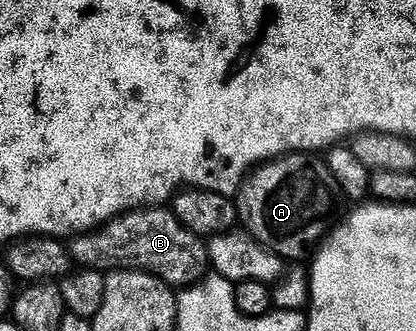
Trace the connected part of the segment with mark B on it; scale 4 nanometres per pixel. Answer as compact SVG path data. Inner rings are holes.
M143 207L123 213L97 229L79 232L68 248L79 266L103 271L141 269L161 277L171 287L196 285L211 268L207 242L183 227L177 215L166 207Z

